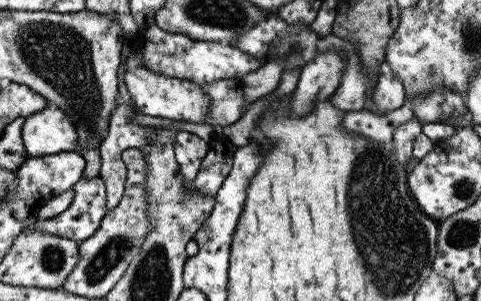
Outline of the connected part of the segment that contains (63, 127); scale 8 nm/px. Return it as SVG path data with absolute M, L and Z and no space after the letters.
M56 106L40 110L25 119L22 139L30 157L71 152L78 145L74 122Z

